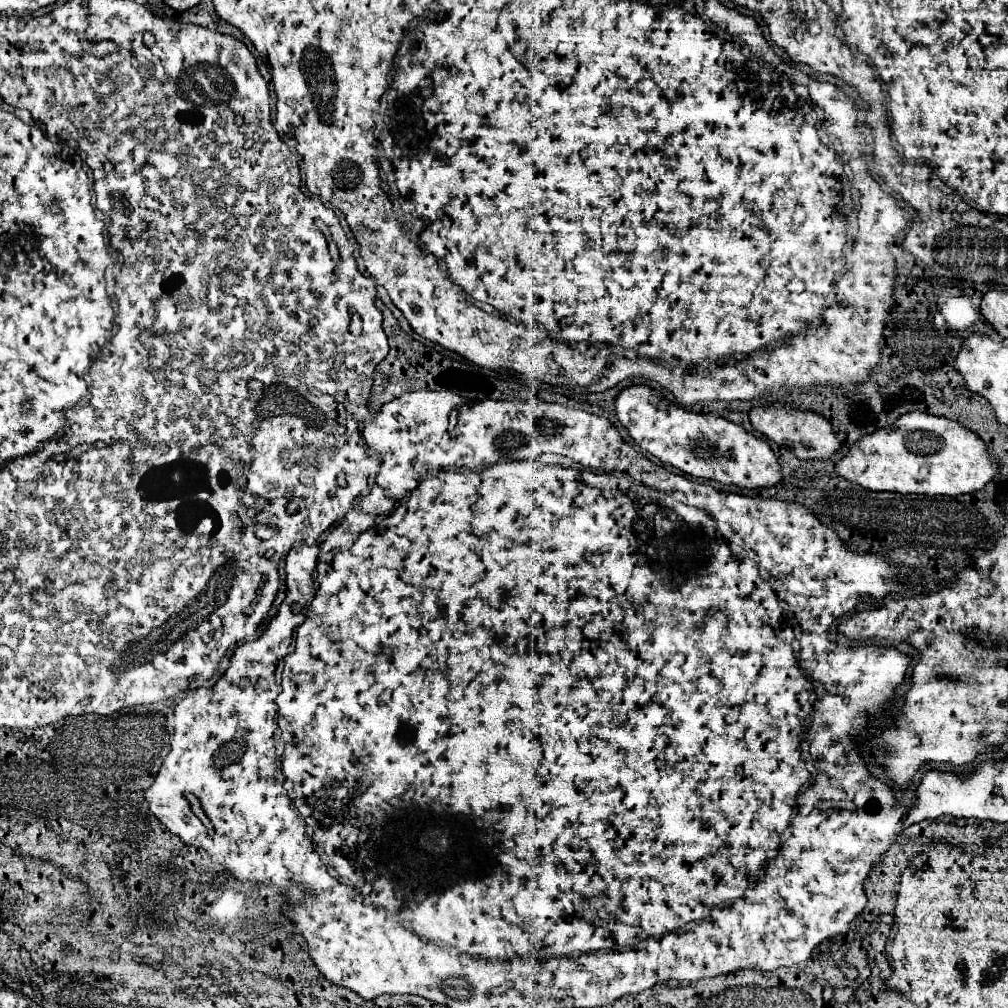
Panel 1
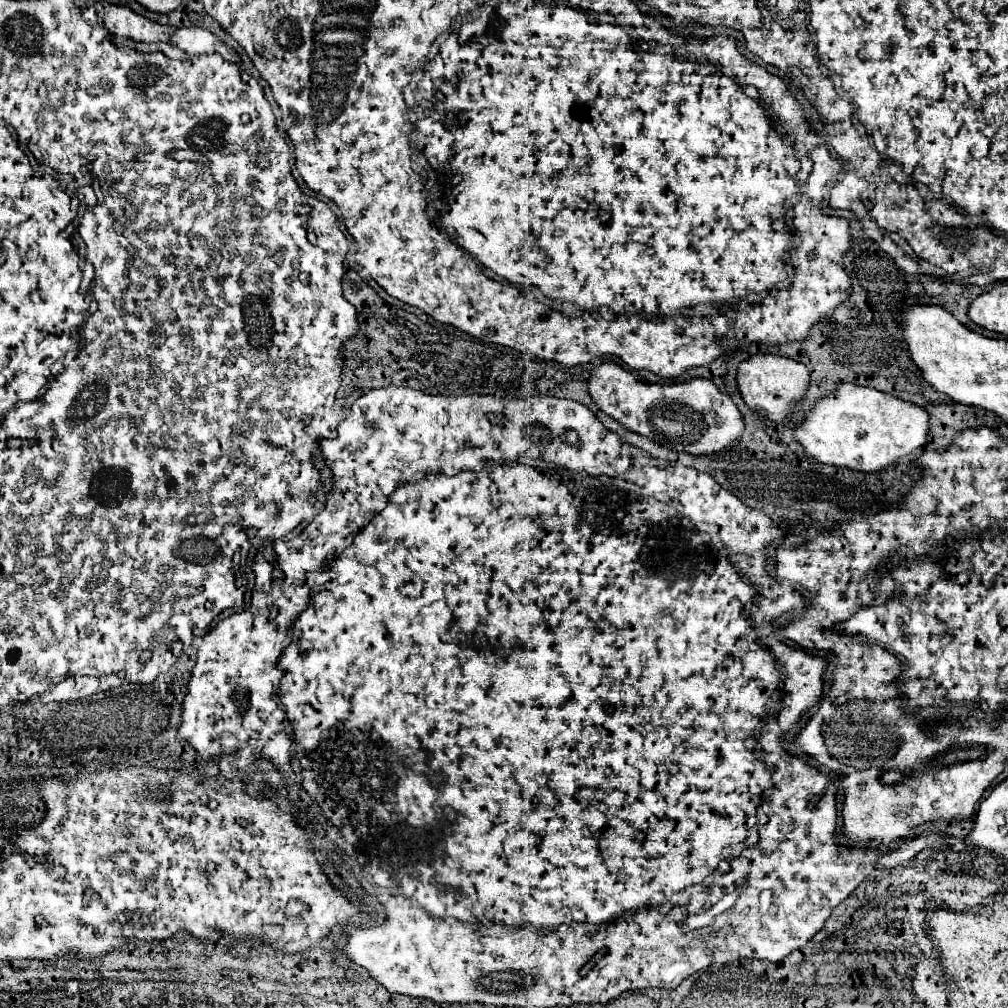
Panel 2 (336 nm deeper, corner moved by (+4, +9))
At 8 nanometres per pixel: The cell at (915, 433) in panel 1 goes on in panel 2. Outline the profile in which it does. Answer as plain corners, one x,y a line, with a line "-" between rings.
841,383
835,391
817,401
805,419
795,425
793,435
819,463
871,473
923,447
929,441
927,431
929,415
919,405
901,401
889,393
879,393
873,387

